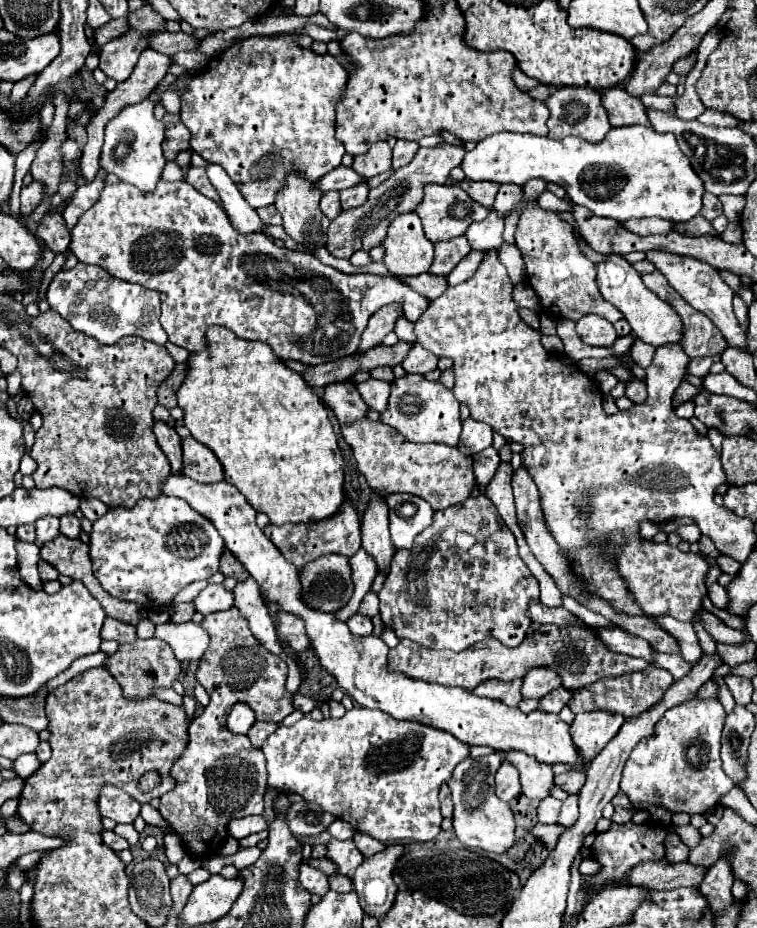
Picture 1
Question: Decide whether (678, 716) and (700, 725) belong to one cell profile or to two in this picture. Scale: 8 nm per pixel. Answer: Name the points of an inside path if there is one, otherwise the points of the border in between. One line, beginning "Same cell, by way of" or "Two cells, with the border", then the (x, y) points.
Same cell, by way of (686, 729)

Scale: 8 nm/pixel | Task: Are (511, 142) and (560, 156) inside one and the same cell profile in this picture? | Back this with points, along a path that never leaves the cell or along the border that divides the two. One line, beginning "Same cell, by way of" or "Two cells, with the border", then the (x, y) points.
Same cell, by way of (536, 152)

